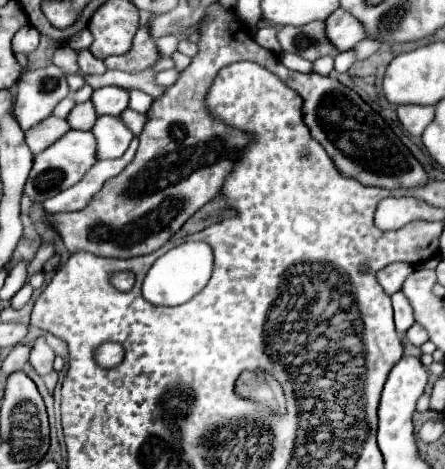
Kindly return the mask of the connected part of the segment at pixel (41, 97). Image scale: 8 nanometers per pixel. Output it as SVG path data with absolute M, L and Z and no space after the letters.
M24 65L24 73L18 83L18 97L14 113L20 127L30 129L52 115L54 107L68 95L66 75L56 65L30 71Z

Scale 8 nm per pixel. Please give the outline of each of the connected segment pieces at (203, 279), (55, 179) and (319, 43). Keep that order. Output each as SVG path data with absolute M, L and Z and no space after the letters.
M186 241L164 253L150 267L142 285L142 295L154 305L182 305L208 283L212 275L212 263L212 249L208 245L200 245L198 241Z
M68 131L60 141L56 141L54 145L50 145L46 151L42 151L40 155L34 157L34 167L28 175L28 181L24 185L24 193L32 199L42 203L44 199L58 195L60 191L76 185L86 171L98 161L96 155L96 139L92 131Z
M312 21L302 27L282 27L278 31L278 41L284 51L296 53L308 61L314 61L318 57L330 55L334 57L338 51L336 47L328 41L326 31L324 31L324 21Z

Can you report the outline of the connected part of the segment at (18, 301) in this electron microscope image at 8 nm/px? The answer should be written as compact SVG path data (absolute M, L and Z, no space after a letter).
M26 283L14 297L12 297L12 307L14 309L20 309L20 307L24 307L28 301L30 301L30 297L32 297L32 293L34 293L34 289L32 289L32 285L30 283Z

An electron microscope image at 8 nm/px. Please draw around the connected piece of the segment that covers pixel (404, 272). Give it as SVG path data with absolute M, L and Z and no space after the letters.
M392 263L392 265L384 267L384 269L380 269L376 273L376 277L378 277L378 283L384 287L384 291L388 295L394 295L396 291L402 289L402 283L412 273L412 269L414 267L408 265L408 263Z

